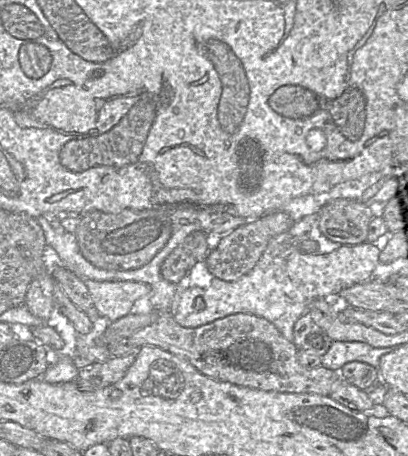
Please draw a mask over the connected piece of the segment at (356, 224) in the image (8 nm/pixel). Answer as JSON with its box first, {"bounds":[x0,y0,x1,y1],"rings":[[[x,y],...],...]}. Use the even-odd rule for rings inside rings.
{"bounds":[318,198,374,245],"rings":[[[342,198],[324,202],[318,216],[320,233],[341,245],[365,242],[370,221],[374,217],[367,204]]]}

